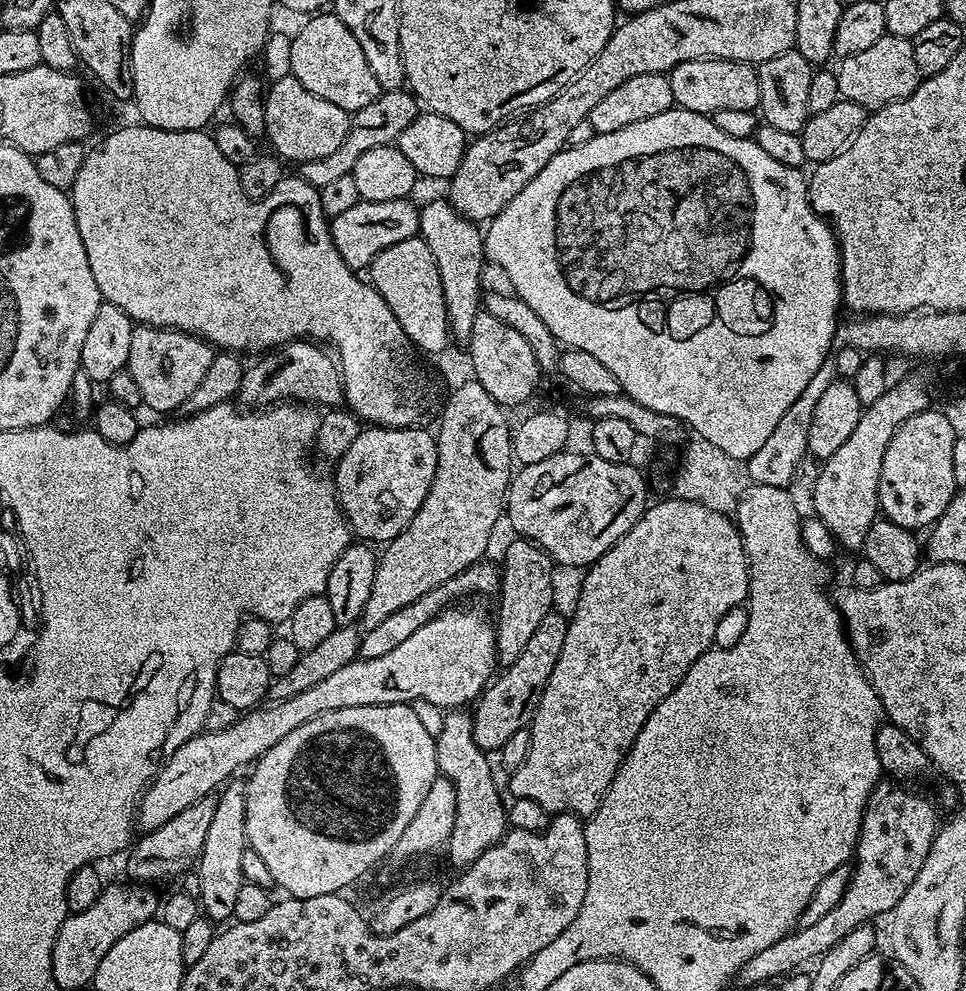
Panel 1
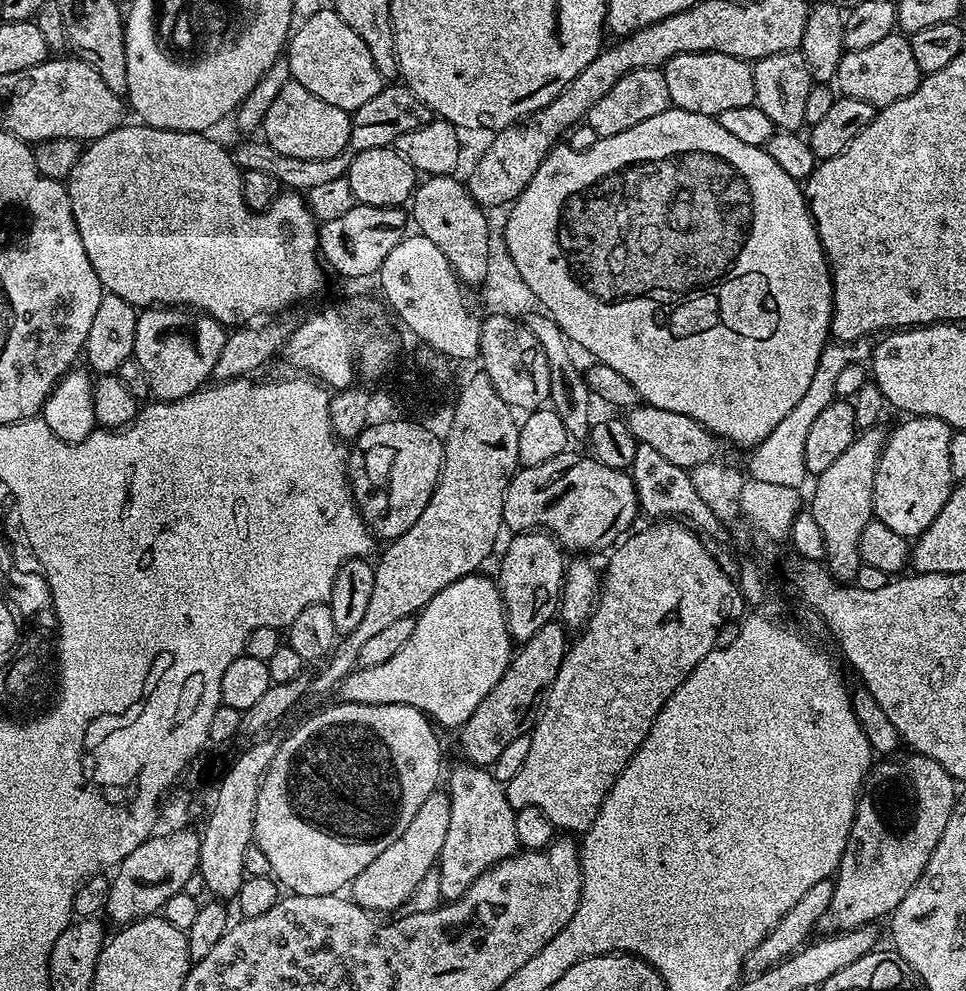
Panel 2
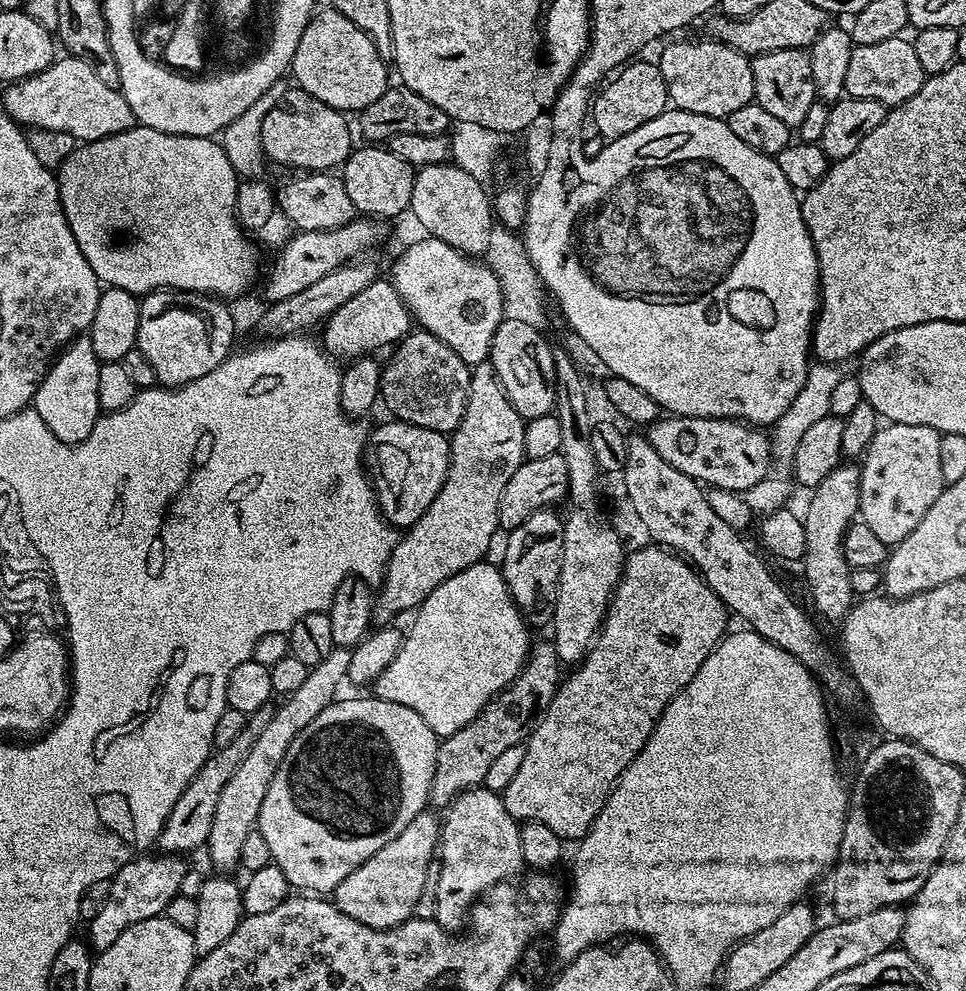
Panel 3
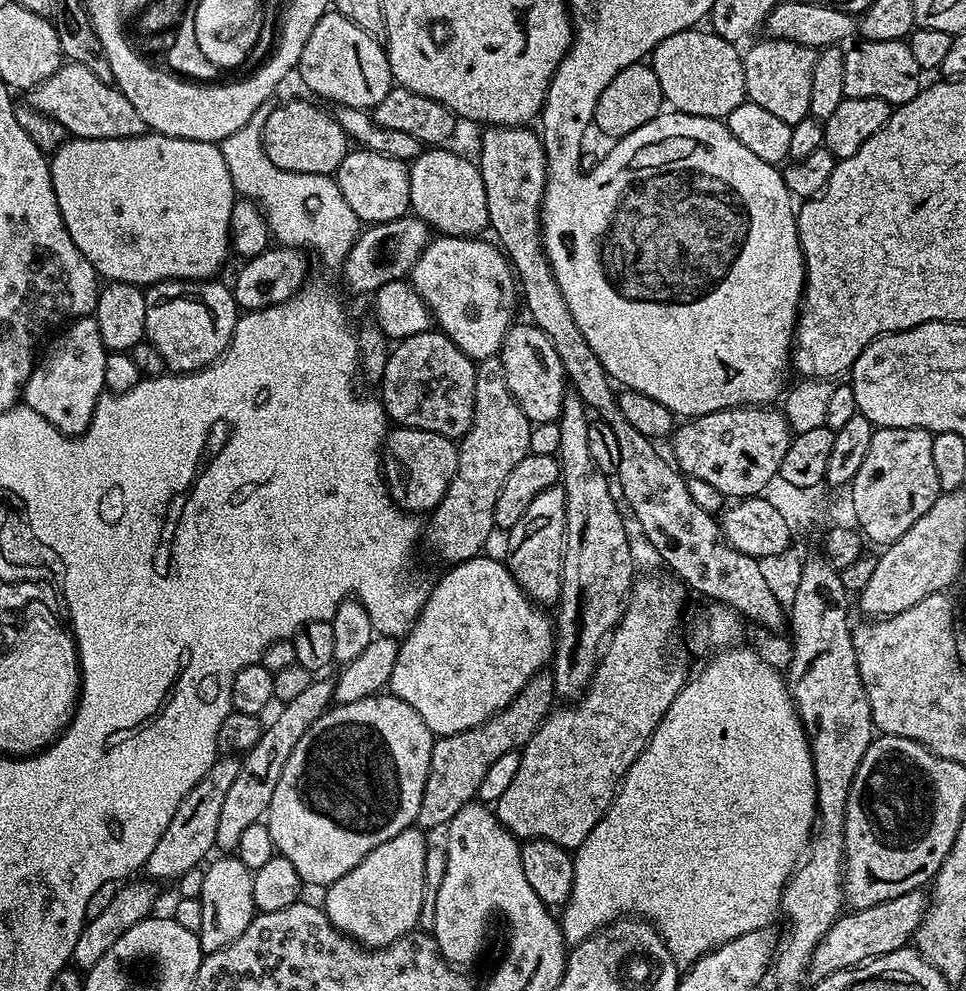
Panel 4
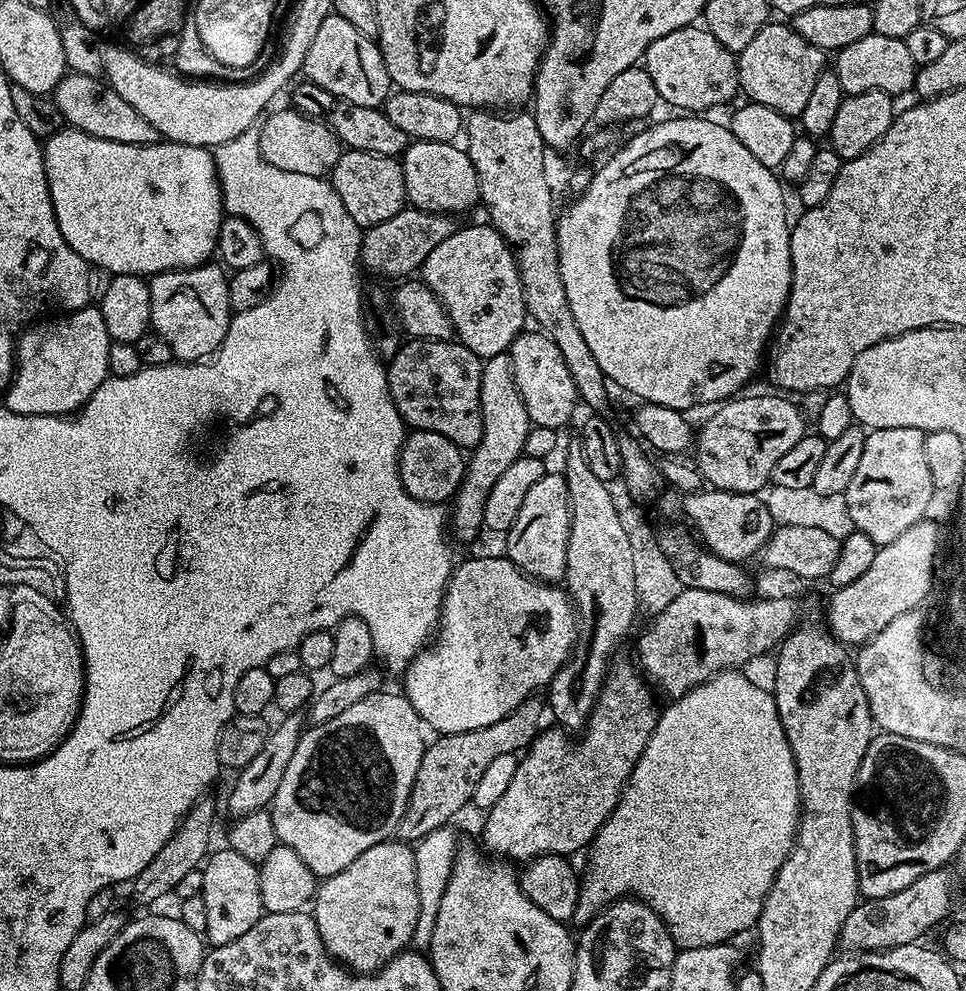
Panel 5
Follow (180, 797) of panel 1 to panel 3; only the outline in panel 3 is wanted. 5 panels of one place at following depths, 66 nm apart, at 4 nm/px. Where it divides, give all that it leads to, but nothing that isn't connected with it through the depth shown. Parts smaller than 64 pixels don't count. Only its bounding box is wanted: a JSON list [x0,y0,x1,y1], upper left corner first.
[374,563,529,738]

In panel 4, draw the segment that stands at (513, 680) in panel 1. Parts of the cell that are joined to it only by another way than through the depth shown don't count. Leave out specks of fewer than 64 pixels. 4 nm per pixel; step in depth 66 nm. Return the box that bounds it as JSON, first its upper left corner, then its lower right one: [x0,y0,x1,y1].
[416,670,557,830]

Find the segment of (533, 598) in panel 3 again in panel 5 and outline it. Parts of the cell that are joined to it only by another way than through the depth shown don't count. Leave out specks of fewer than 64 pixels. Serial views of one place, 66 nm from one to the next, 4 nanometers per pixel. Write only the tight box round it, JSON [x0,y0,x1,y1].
[506,471,570,582]

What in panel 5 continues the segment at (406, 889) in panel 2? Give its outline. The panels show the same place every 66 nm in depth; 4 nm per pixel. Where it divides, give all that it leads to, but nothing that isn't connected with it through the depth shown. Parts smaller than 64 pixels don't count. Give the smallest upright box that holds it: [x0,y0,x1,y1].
[314,838,419,974]

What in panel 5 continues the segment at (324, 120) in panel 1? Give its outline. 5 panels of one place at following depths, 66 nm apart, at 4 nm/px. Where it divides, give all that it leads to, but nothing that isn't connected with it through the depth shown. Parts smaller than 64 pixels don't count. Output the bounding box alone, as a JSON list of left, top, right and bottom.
[258,106,340,177]

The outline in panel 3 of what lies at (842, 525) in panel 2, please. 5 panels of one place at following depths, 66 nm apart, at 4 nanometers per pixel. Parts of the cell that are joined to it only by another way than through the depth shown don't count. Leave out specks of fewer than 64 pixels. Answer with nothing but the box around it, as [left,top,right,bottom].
[802,462,860,621]

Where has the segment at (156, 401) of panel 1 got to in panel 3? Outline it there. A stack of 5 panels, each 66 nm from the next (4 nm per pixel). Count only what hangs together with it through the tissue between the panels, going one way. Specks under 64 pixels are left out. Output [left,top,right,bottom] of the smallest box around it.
[136,290,236,388]

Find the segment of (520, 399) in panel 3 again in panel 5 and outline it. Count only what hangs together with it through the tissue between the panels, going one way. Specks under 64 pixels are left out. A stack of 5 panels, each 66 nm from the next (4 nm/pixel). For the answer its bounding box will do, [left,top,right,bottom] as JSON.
[510,330,578,429]

